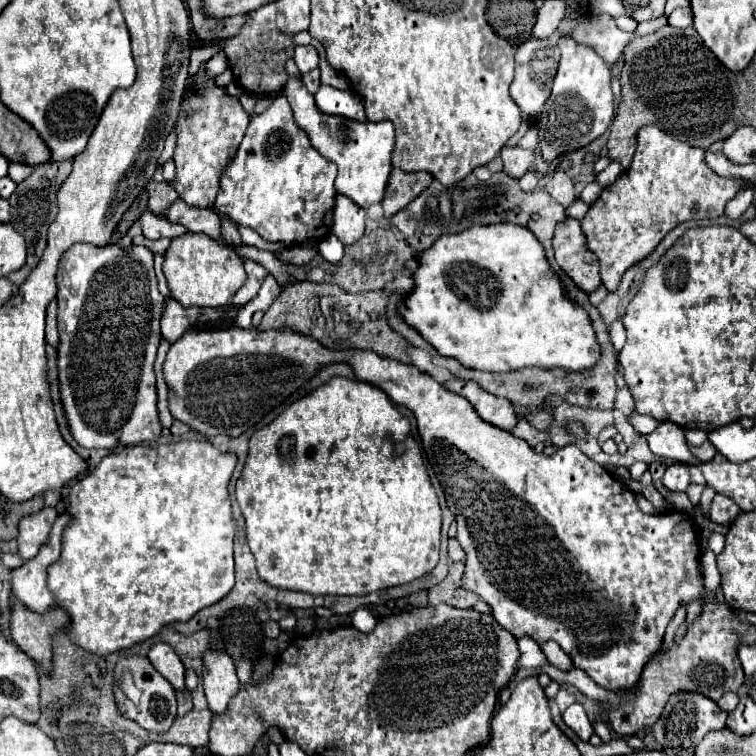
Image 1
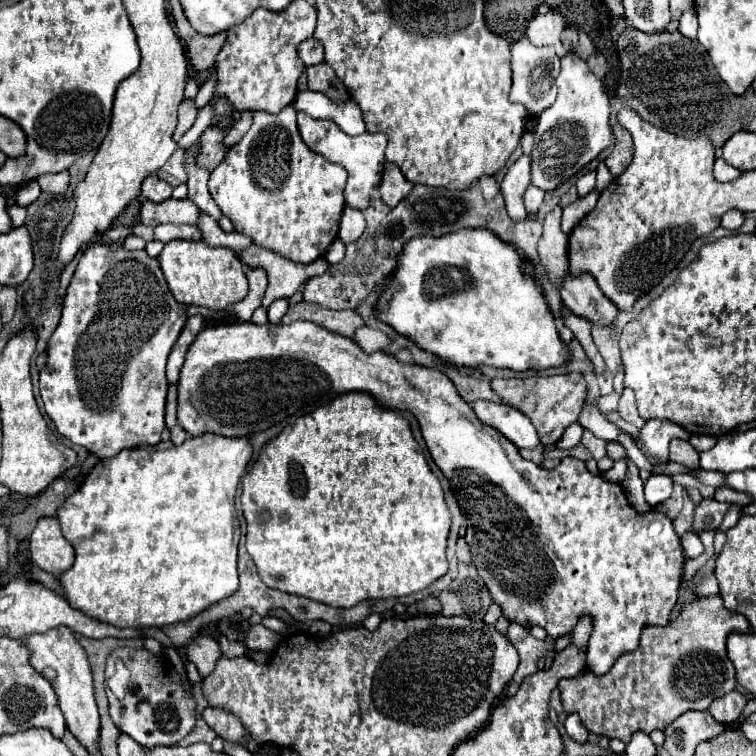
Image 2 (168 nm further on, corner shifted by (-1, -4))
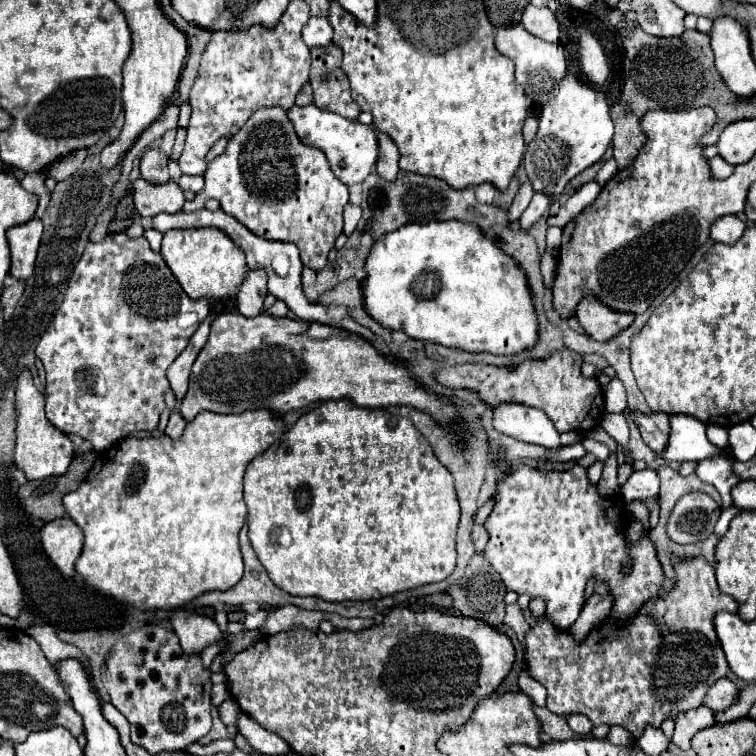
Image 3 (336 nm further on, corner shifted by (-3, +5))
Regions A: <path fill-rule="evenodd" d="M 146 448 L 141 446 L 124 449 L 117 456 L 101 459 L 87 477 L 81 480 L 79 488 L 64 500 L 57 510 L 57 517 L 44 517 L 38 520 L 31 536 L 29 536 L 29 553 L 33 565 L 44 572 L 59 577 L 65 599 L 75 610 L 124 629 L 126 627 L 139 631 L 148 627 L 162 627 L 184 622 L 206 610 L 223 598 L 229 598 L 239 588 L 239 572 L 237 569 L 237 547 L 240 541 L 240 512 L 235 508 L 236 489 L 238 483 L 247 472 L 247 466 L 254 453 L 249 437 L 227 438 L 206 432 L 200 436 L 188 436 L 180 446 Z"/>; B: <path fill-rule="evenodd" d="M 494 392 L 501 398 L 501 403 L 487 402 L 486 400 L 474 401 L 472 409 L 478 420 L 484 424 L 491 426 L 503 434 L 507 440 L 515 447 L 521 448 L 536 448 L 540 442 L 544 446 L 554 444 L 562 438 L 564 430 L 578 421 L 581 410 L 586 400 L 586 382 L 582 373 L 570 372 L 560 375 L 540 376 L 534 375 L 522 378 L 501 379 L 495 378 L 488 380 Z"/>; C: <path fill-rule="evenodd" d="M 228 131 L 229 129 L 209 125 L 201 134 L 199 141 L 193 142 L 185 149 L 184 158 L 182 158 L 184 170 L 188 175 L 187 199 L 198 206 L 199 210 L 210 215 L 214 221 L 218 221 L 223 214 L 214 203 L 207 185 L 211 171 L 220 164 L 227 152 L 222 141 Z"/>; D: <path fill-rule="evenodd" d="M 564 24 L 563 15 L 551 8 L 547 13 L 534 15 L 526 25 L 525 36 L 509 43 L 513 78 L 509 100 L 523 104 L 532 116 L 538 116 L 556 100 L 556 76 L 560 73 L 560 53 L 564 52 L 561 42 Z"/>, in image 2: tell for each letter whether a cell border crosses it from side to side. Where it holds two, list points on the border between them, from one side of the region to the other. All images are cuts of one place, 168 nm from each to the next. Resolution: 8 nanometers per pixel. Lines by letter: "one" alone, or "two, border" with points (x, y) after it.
A: two, border (57, 516), (63, 536), (74, 550), (74, 559), (71, 565), (59, 577)
B: two, border (501, 403), (507, 403), (521, 411), (531, 421), (541, 441)
C: two, border (199, 141), (200, 153), (196, 161), (210, 171)
D: two, border (525, 34), (535, 45), (547, 45), (560, 52)

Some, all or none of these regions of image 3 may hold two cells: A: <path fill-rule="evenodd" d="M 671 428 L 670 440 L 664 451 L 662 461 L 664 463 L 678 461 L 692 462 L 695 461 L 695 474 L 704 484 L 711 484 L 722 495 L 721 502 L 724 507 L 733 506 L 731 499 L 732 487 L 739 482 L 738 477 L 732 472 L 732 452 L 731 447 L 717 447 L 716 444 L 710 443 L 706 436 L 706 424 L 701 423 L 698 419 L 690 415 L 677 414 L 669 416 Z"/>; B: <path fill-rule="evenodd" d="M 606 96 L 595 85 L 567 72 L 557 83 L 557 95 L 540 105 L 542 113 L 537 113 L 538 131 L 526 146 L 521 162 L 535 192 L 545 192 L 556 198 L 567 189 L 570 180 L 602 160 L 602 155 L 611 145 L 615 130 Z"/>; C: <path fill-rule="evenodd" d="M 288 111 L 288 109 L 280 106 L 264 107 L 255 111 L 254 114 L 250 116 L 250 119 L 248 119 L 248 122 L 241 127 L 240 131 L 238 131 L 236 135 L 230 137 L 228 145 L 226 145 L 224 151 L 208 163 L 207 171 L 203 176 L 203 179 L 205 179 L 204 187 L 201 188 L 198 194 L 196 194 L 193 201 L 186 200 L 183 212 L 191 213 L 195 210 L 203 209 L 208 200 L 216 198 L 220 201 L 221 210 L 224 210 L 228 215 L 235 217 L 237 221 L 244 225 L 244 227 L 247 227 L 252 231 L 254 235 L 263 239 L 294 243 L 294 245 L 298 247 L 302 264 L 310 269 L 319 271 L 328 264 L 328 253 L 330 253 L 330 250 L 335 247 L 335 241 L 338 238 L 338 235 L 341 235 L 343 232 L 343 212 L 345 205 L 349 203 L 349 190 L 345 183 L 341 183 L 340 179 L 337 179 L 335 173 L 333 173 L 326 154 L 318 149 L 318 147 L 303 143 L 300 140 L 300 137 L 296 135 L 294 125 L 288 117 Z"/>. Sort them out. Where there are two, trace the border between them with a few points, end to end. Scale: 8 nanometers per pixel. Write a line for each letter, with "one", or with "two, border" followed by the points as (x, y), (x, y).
A: two, border (731, 456), (723, 455), (721, 457), (704, 458), (695, 461)
B: one
C: one

